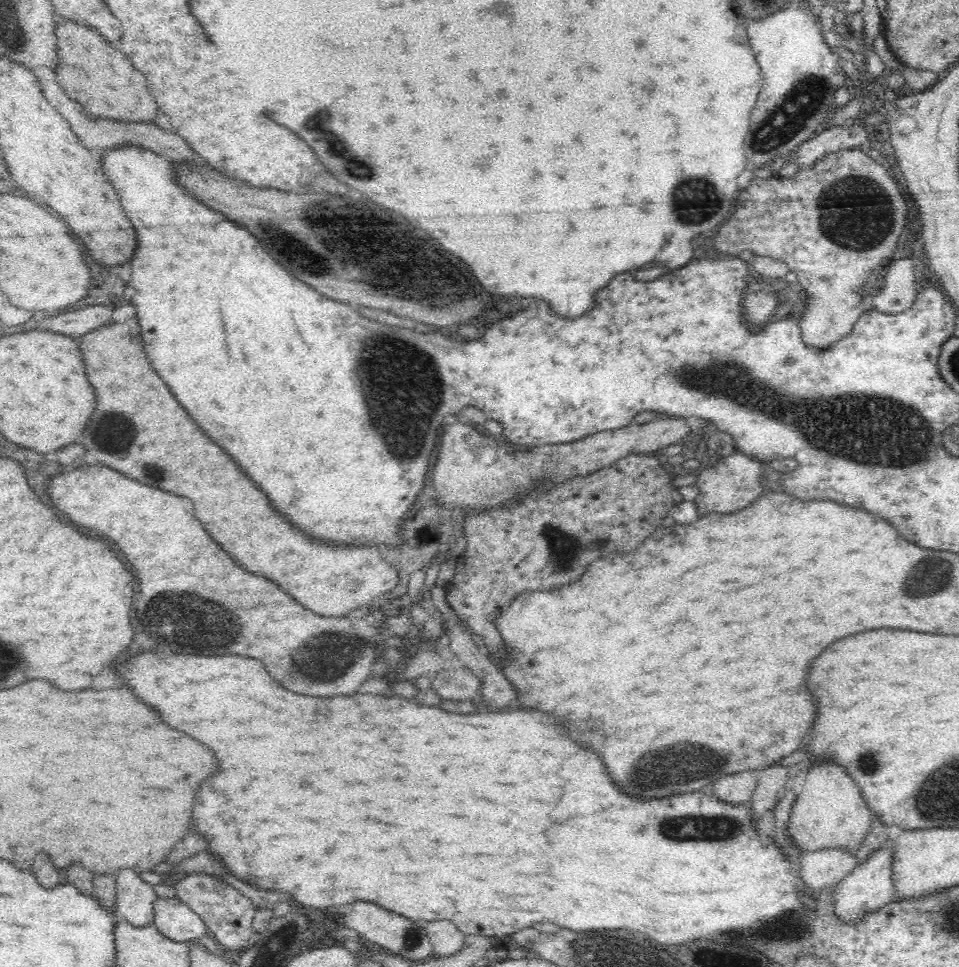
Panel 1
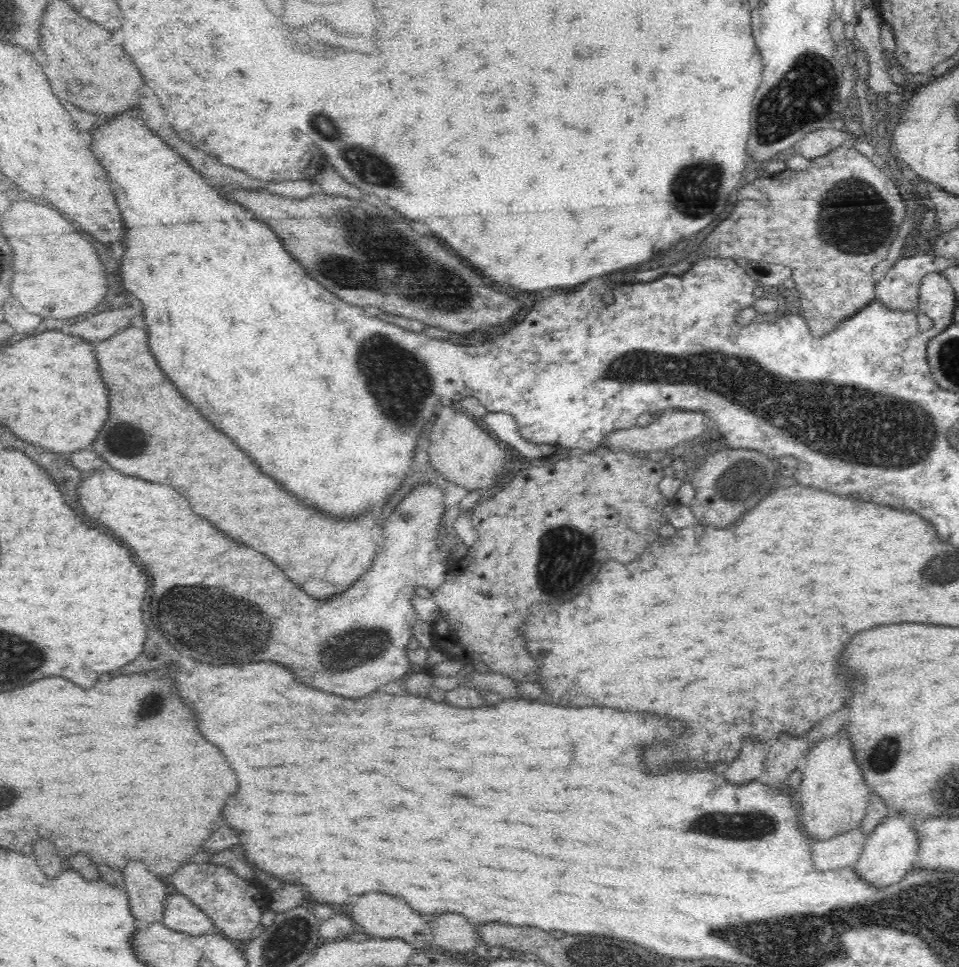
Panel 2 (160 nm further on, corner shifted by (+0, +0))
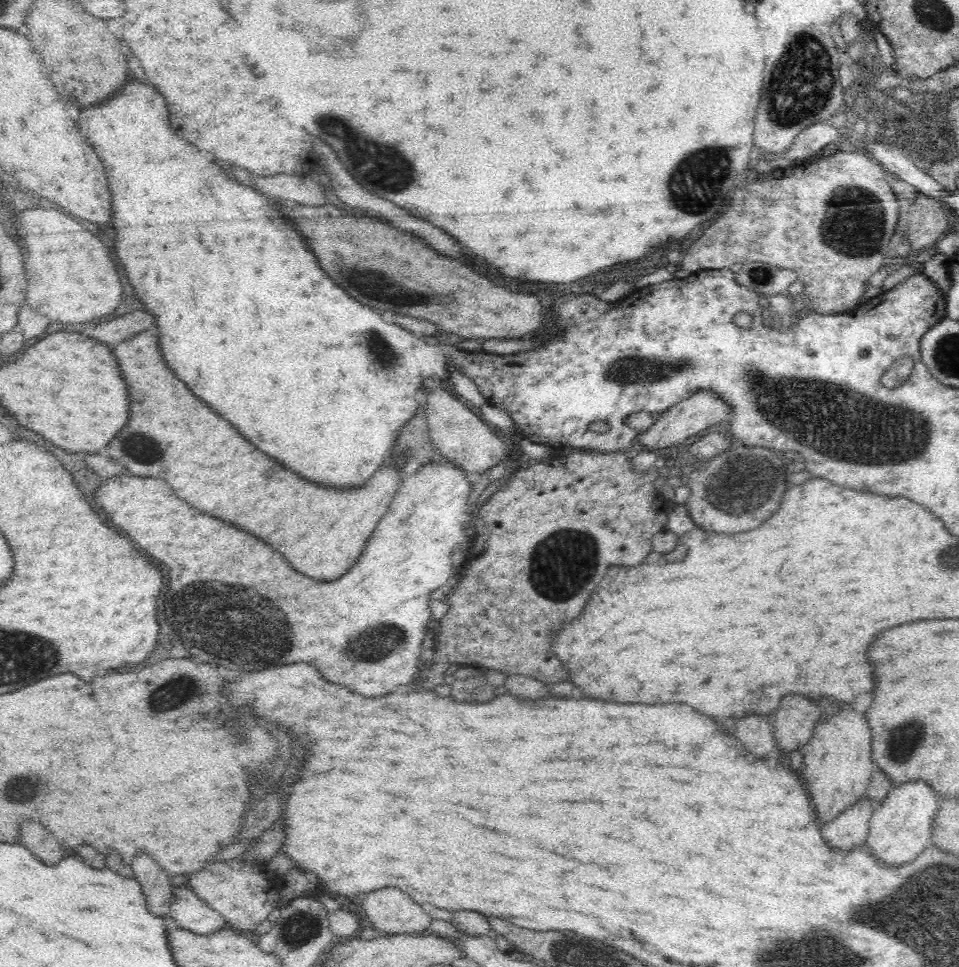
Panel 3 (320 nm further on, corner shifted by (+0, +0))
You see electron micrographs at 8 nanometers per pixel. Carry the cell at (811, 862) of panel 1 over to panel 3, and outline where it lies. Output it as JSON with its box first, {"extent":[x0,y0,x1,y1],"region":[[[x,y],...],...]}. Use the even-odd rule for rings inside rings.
{"extent":[822,796,874,850],"region":[[[865,796],[852,807],[844,809],[832,822],[824,824],[822,836],[834,850],[850,850],[867,840],[869,820],[874,804]]]}

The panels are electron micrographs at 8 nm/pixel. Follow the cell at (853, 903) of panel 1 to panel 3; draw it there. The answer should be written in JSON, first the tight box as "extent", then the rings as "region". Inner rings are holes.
{"extent":[866,780,941,864],"region":[[[924,780],[894,785],[869,820],[866,845],[886,864],[912,862],[932,841],[932,822],[941,804],[938,794]]]}

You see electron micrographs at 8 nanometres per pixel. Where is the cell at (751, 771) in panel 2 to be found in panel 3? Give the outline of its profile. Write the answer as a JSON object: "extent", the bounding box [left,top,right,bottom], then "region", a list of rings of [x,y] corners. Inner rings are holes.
{"extent":[736,714,778,758],"region":[[[758,714],[744,716],[736,724],[736,736],[756,758],[768,756],[770,752],[776,751],[778,746],[772,722],[768,722],[766,716],[758,716]]]}

